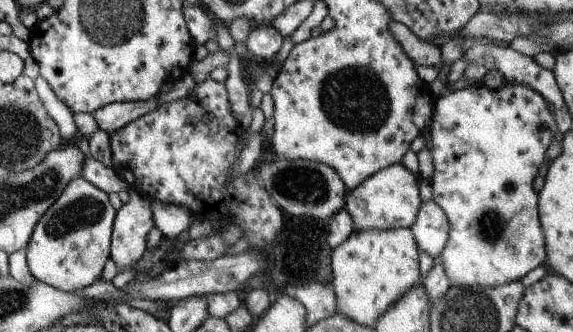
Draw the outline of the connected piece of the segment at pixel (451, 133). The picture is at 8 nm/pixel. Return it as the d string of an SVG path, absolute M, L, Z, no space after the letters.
M505 82L494 90L478 83L475 88L442 94L435 101L430 122L434 169L429 183L432 201L443 210L449 224L447 241L439 257L450 288L500 286L519 281L537 266L546 266L545 240L532 181L557 130L547 105L531 88Z

